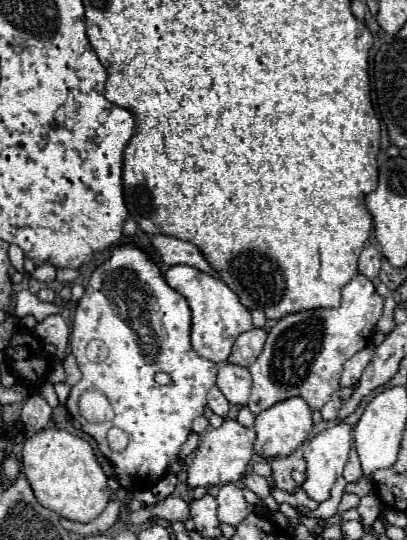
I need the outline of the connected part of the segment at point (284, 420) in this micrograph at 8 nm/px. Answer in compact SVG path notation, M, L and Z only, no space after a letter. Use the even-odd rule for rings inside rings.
M291 397L285 401L279 401L277 405L261 411L255 417L255 431L257 431L257 439L255 439L255 453L265 457L265 459L273 459L273 457L287 457L291 455L297 447L301 447L301 443L309 437L313 427L311 421L311 409L307 405L305 399L301 397Z

